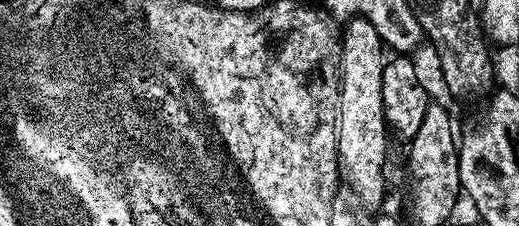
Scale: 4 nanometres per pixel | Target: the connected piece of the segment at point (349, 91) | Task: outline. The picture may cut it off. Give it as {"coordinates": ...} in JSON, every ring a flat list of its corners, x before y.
{"coordinates":[[352,16,344,22,345,37,340,38,341,42,341,64,339,66,339,84,341,86,341,96,339,98,339,112,337,114,337,164,339,166,339,177,343,182,349,184,351,192,357,196,357,201,365,209,377,209,385,201,385,156,389,153,389,137,391,138,390,130,385,123,385,104,383,103,383,71,385,70,386,54,383,52,383,44,375,27,368,22,365,17]]}

